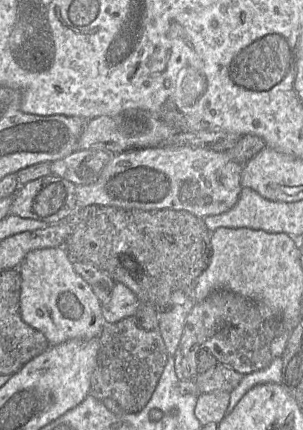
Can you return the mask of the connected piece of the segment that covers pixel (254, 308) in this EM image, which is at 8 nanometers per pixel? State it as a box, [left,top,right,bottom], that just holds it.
[173,290,281,380]

